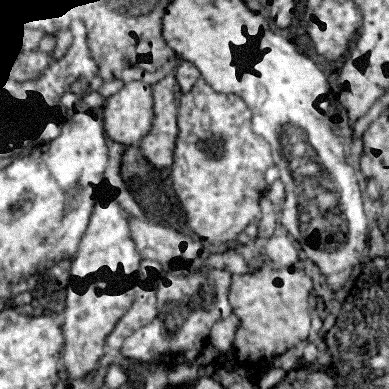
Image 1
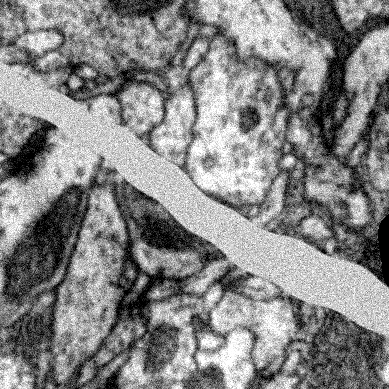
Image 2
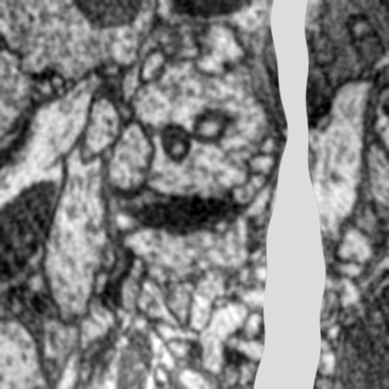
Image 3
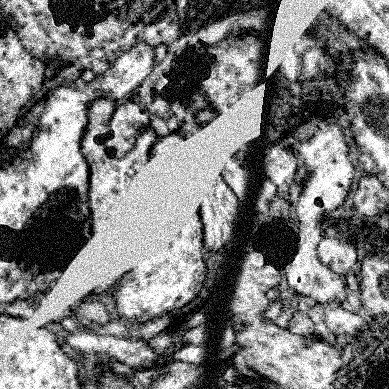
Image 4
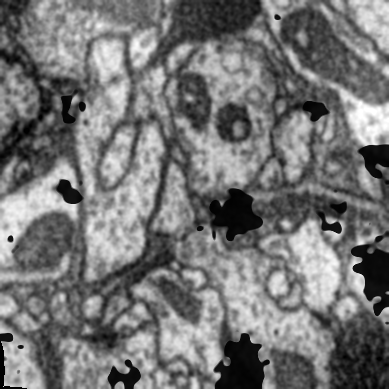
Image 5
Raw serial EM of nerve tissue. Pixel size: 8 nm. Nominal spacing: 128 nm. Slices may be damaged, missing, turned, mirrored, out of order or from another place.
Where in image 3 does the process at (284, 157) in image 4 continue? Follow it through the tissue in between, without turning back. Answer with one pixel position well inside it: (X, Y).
(263, 164)

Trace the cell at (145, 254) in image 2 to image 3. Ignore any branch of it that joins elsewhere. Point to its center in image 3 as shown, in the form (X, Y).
(173, 259)

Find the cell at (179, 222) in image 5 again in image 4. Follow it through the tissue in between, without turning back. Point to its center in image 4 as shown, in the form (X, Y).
(217, 203)

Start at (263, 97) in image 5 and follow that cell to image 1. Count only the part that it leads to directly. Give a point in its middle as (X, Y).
(222, 195)

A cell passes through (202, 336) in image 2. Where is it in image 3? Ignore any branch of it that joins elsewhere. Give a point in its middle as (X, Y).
(152, 302)

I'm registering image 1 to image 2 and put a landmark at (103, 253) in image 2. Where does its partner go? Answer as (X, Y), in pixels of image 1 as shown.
(114, 236)

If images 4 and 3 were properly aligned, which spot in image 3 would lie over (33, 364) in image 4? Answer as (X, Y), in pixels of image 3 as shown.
(3, 355)

